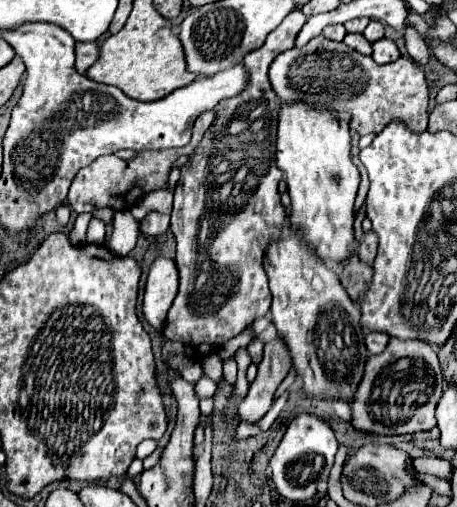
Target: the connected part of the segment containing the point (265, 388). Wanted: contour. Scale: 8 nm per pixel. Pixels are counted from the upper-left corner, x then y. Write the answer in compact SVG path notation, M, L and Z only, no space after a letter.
M281 338L267 342L263 348L263 360L259 364L257 378L251 382L247 396L239 406L241 420L257 422L265 416L265 412L273 404L275 390L287 376L289 368L291 368L291 356L285 342Z

